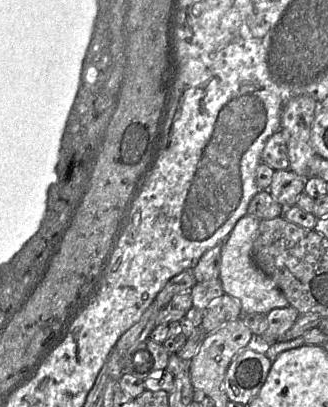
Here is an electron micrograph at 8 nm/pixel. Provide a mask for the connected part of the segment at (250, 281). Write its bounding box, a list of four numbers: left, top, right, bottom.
[219,214,289,314]

